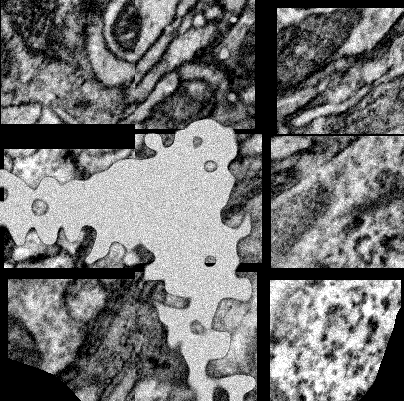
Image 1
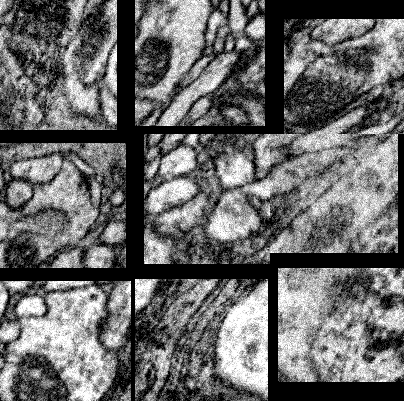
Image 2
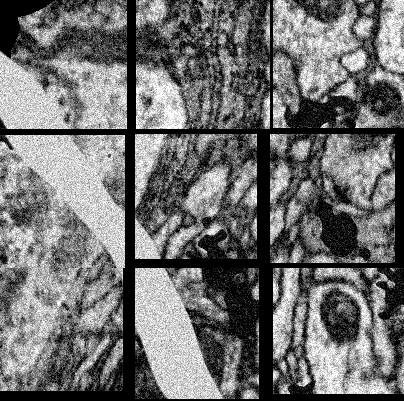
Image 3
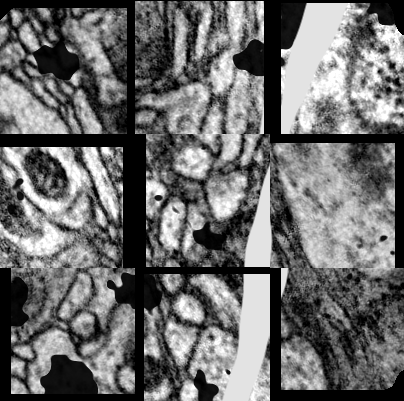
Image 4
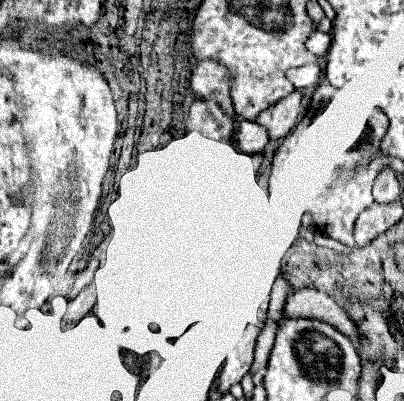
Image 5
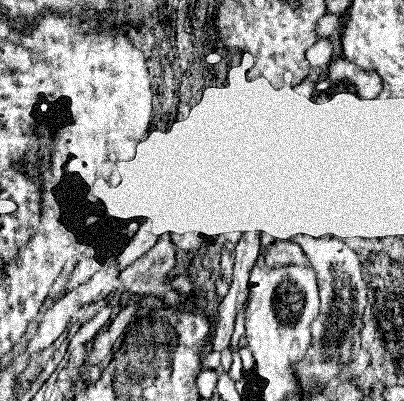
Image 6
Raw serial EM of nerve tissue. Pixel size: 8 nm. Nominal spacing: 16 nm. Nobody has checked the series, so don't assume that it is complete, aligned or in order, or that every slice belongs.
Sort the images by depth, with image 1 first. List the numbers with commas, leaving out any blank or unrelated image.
1, 5, 3, 2, 4, 6

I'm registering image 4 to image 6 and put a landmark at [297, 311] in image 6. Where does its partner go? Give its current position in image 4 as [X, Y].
[36, 175]

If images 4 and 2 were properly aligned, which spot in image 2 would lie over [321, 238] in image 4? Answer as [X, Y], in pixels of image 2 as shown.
[252, 316]

